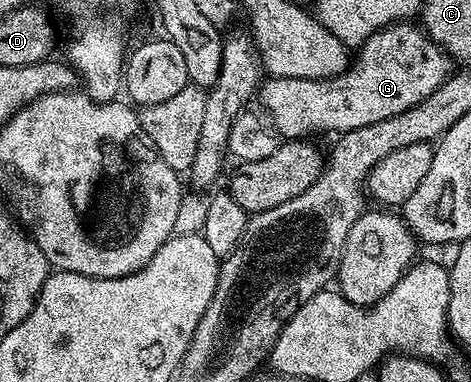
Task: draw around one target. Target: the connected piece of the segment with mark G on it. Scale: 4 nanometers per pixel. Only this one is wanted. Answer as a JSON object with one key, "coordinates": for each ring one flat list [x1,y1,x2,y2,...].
{"coordinates":[[403,21,372,34,360,46,358,54,361,55,352,59,349,69,334,78,266,77,260,84,259,100,261,98,262,108,269,113,267,118,272,129,285,140,305,140,311,136,308,134,317,134,320,130,334,130,334,135,340,136,355,128,367,128,367,124,379,124,391,116,399,116,427,100,451,76,455,62,445,49,429,39,420,25,409,25,413,24]]}

